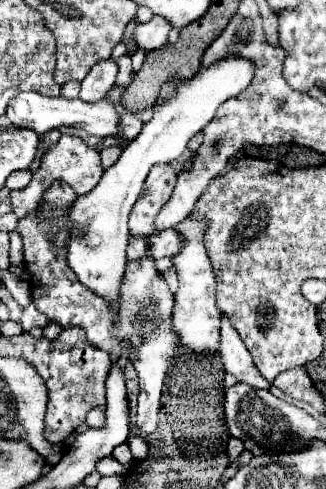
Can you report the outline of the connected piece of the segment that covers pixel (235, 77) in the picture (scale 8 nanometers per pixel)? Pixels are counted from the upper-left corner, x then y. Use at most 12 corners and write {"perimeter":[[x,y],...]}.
{"perimeter":[[227,55],[153,107],[67,209],[67,265],[119,313],[127,217],[255,63]]}

